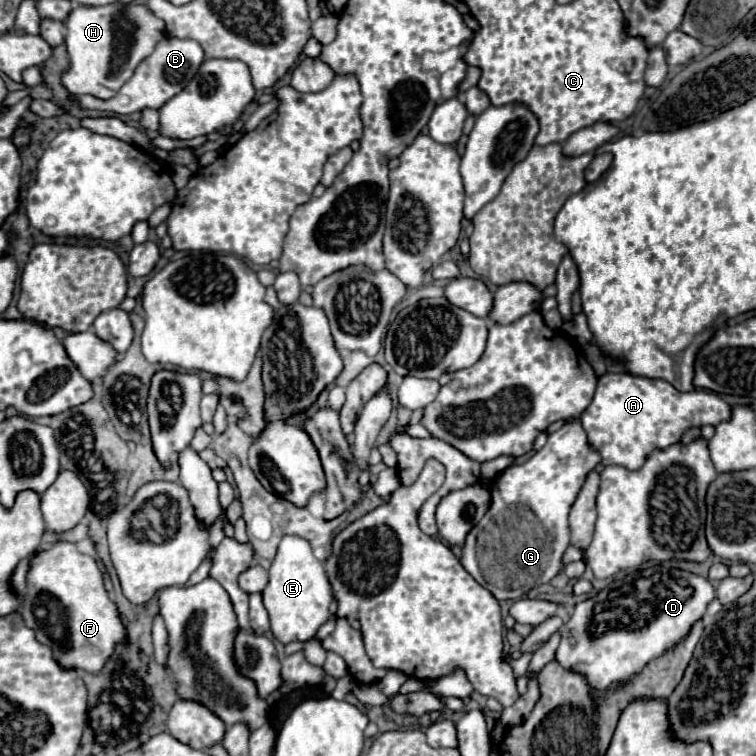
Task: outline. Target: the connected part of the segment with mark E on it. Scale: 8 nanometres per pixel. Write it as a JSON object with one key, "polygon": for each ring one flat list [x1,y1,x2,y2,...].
{"polygon":[[285,535,269,569,269,583,263,589,263,603,269,611,271,631,283,645,291,641,309,641,317,629,329,619,329,605,333,601,329,579,323,565,311,551,311,545,295,535]]}

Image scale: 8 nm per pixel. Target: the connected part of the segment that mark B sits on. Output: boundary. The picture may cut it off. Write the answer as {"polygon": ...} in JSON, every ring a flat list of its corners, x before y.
{"polygon":[[165,37,157,43,155,51,135,69,133,77,119,89,119,93,111,99,97,99,93,95,77,95,81,107,85,109,99,109,99,111,111,111,115,115,129,115,135,111,141,111,145,107,159,109,165,101,169,101,173,95,177,95,185,85,195,77,197,69,205,61,205,53,197,41,191,39,177,39,177,37]]}

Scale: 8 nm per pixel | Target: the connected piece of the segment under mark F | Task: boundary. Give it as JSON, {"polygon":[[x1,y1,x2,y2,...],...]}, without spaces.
{"polygon":[[57,541,49,551,33,557,19,613,25,625,35,631,35,639,53,651,61,669,81,669,97,675,127,635,119,609,103,587,103,575,95,559,67,541]]}

